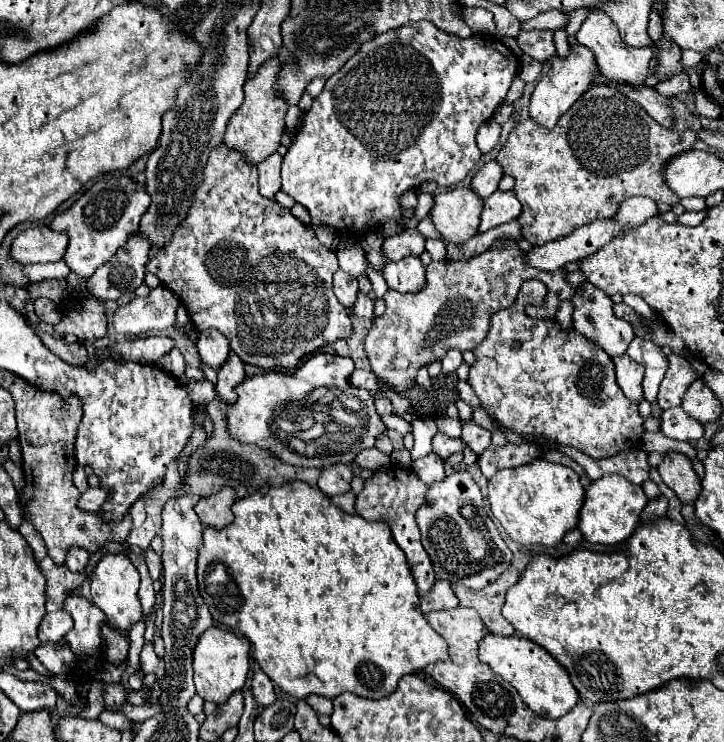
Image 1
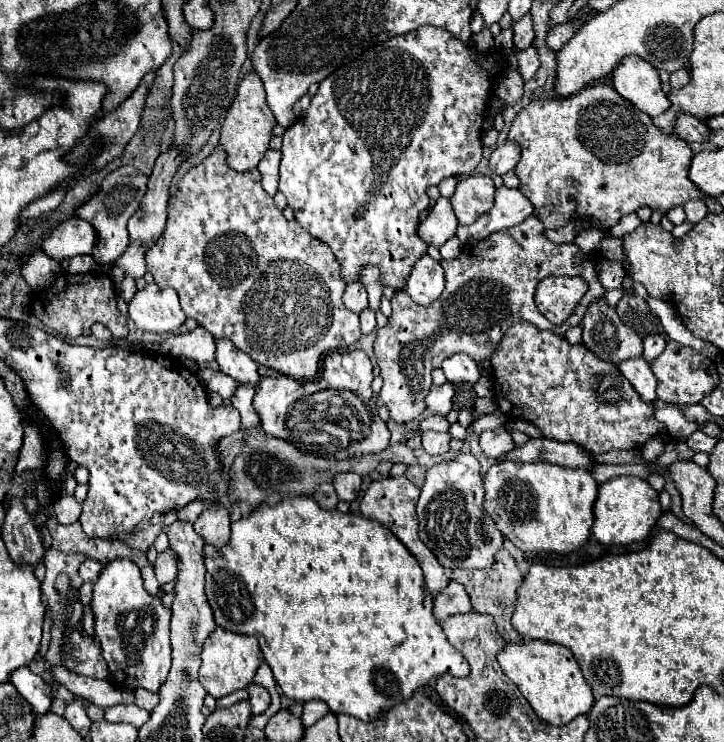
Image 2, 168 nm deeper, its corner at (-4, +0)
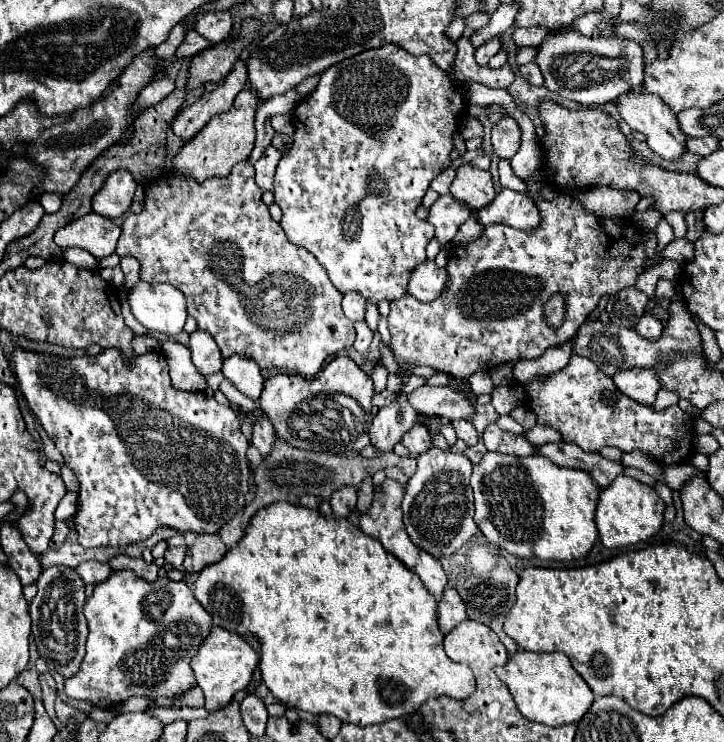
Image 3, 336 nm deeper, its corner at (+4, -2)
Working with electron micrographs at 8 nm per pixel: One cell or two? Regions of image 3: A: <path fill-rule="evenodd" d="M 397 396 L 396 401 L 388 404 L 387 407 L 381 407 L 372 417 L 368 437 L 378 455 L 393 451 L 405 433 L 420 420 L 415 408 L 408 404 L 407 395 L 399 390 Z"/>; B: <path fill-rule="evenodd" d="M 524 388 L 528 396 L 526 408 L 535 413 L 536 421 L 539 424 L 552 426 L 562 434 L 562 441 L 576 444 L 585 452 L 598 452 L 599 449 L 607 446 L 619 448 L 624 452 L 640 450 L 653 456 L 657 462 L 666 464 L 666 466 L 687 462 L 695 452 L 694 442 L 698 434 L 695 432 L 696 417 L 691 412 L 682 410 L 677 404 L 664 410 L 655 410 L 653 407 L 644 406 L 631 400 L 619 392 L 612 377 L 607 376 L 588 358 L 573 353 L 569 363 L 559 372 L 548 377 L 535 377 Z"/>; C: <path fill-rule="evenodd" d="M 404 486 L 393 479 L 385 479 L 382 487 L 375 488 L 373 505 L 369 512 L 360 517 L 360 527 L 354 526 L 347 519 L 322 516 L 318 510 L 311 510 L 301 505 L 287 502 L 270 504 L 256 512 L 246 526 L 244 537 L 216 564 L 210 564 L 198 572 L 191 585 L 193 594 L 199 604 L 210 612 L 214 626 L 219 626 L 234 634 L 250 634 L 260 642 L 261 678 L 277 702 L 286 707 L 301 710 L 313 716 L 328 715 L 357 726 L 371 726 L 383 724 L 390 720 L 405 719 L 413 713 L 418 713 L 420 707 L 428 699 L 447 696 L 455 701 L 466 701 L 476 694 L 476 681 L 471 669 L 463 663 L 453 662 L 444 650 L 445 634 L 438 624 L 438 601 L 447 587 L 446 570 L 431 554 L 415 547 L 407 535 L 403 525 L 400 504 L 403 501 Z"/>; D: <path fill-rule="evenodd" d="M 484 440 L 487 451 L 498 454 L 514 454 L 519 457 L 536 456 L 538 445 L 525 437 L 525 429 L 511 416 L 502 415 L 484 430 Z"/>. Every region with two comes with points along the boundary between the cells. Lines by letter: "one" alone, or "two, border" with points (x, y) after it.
A: one
B: one
C: two, border (359, 529), (371, 535), (400, 559), (438, 600)
D: two, border (495, 423), (504, 429), (523, 435)

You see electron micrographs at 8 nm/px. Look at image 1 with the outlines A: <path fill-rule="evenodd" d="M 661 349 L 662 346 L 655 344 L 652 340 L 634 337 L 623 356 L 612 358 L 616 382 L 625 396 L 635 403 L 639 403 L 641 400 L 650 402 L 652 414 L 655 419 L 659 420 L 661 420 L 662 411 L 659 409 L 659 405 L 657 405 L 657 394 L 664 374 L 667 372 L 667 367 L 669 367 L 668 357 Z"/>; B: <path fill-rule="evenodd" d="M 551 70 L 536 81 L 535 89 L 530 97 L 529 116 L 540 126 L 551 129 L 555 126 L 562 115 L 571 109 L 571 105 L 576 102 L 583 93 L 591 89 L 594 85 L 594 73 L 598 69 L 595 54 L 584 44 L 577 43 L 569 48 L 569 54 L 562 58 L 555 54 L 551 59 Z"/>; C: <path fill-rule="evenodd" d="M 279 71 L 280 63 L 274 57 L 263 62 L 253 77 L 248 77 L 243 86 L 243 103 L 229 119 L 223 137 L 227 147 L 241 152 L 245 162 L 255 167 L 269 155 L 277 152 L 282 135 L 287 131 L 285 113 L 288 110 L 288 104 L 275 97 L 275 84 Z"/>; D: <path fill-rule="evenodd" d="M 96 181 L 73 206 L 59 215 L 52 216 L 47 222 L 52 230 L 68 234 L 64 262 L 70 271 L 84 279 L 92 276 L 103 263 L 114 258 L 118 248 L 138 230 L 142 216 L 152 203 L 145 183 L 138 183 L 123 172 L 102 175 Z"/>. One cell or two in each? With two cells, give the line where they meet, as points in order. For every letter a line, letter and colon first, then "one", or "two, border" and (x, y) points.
A: two, border (625, 353), (642, 365), (643, 378), (641, 385), (645, 399)
B: one
C: one
D: one

